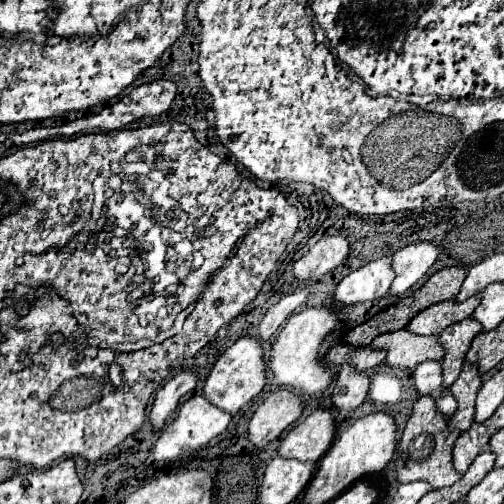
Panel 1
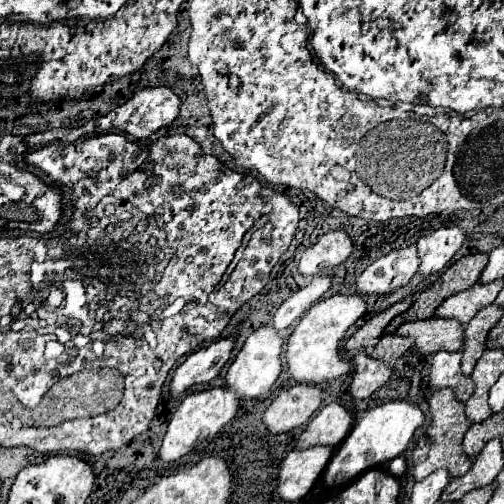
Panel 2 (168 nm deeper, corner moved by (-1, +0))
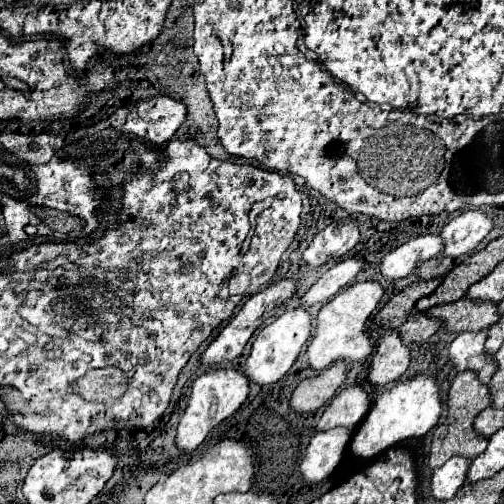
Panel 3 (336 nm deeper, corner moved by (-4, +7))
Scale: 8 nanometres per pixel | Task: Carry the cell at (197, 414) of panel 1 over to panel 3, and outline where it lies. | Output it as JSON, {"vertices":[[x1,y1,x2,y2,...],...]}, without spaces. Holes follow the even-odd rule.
{"vertices":[[215,367,201,375,193,383,193,393,189,399,187,409,181,415,179,427,177,427,177,447,181,451,193,451,197,445,207,437,207,433,219,425,223,419,233,415,247,399,249,395,249,379,243,375,243,371,233,367]]}

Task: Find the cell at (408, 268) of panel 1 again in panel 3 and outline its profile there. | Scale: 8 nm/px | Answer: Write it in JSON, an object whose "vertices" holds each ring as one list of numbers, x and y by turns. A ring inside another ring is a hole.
{"vertices":[[465,211,445,225,441,237,445,255,459,257,473,251,493,229,493,217,481,211]]}

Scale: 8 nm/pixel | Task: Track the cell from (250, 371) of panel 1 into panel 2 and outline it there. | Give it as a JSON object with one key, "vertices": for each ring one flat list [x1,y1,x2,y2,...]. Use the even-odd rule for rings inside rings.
{"vertices":[[262,326,258,330,254,330,244,346,240,348,240,352,236,354,236,358,232,360,228,372,226,372,226,384,224,388,236,392,240,398,258,398,262,396,264,392,268,392,272,388,272,384,276,382,278,374,280,374,280,350,282,350,282,336,278,332,274,332,268,326]]}

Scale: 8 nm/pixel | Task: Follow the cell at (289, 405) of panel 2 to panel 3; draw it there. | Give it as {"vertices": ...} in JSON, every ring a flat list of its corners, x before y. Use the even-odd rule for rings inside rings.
{"vertices":[[345,361,333,363,323,373,309,377,297,385,291,395,291,407,299,413,311,413,323,407,347,379,349,365]]}

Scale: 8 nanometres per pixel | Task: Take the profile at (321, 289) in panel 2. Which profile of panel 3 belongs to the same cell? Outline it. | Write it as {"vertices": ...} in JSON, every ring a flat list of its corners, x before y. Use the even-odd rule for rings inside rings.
{"vertices":[[349,257,341,263,337,263,333,269,329,269,305,295,303,295,303,307,309,309,315,303,325,303,329,301,333,295,337,295,345,285,349,285,357,273,361,273,365,267,363,261]]}

